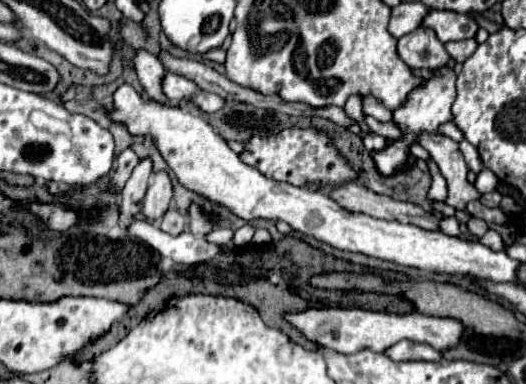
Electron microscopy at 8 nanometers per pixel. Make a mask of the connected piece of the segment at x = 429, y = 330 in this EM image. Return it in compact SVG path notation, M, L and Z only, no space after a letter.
M308 307L304 311L286 311L282 315L292 327L296 327L308 341L318 345L320 349L330 349L342 355L354 355L362 349L370 349L382 353L390 345L398 343L400 339L410 339L418 343L428 343L438 351L454 347L460 341L462 325L456 319L440 319L422 313L380 313L380 311L366 311L366 309L346 309L346 307Z

